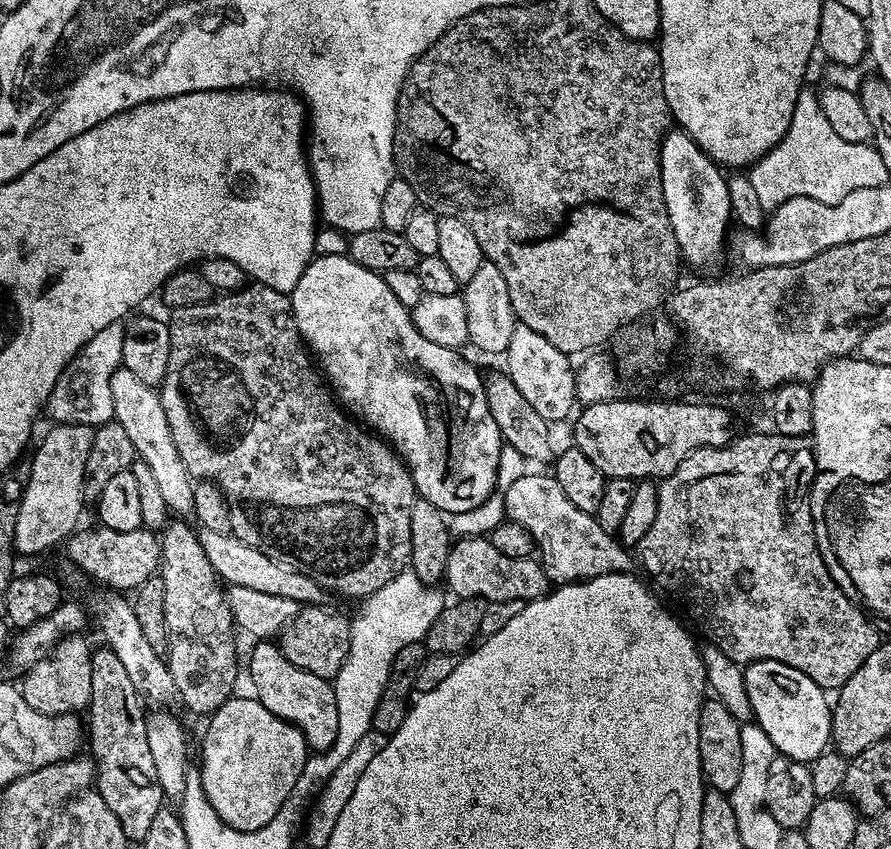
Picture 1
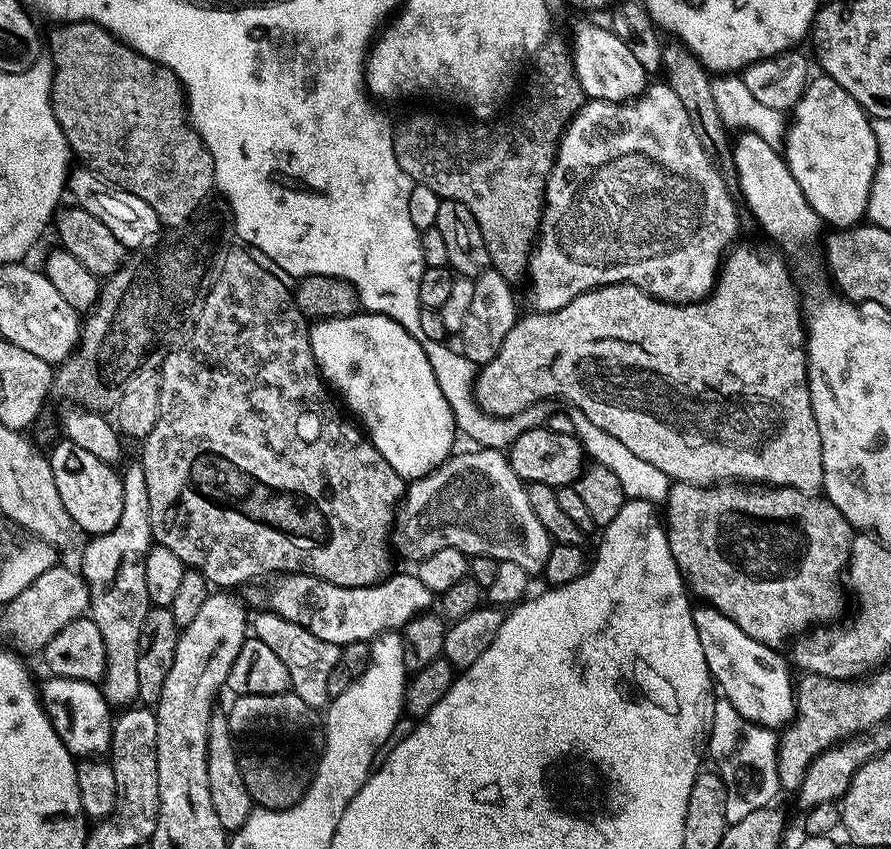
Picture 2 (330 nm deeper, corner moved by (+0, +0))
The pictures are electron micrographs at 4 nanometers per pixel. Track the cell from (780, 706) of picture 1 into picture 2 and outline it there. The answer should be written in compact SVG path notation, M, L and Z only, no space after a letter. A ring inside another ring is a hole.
M693 607L692 617L694 630L698 630L702 642L702 654L706 654L708 669L722 696L750 722L771 730L783 729L796 710L794 676L788 673L789 661L785 657L784 661L775 647L750 638L714 607Z

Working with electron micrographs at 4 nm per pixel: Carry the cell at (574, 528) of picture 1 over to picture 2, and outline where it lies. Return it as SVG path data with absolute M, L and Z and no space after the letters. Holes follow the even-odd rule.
M477 447L476 452L464 452L453 454L440 464L429 476L424 476L420 480L413 480L407 485L404 498L400 502L399 509L396 513L396 523L390 533L390 544L394 549L397 557L405 556L411 562L419 562L425 560L430 554L434 554L434 550L446 550L453 548L454 550L462 550L465 556L471 558L474 556L489 556L495 560L505 560L506 562L514 562L518 566L522 566L522 570L526 570L530 574L543 573L546 566L546 558L550 558L550 550L553 546L553 538L546 530L546 526L542 526L542 522L538 522L538 517L534 514L534 510L530 510L530 498L528 497L528 489L525 481L518 478L518 474L514 474L514 470L510 466L507 455L498 448L481 448Z

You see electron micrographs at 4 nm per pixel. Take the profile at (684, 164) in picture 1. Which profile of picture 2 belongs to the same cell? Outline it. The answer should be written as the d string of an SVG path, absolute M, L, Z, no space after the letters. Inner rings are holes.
M592 20L574 21L570 55L580 89L584 91L588 100L613 100L623 104L626 100L635 100L650 83L650 75L634 58L626 43L604 24L595 24Z

